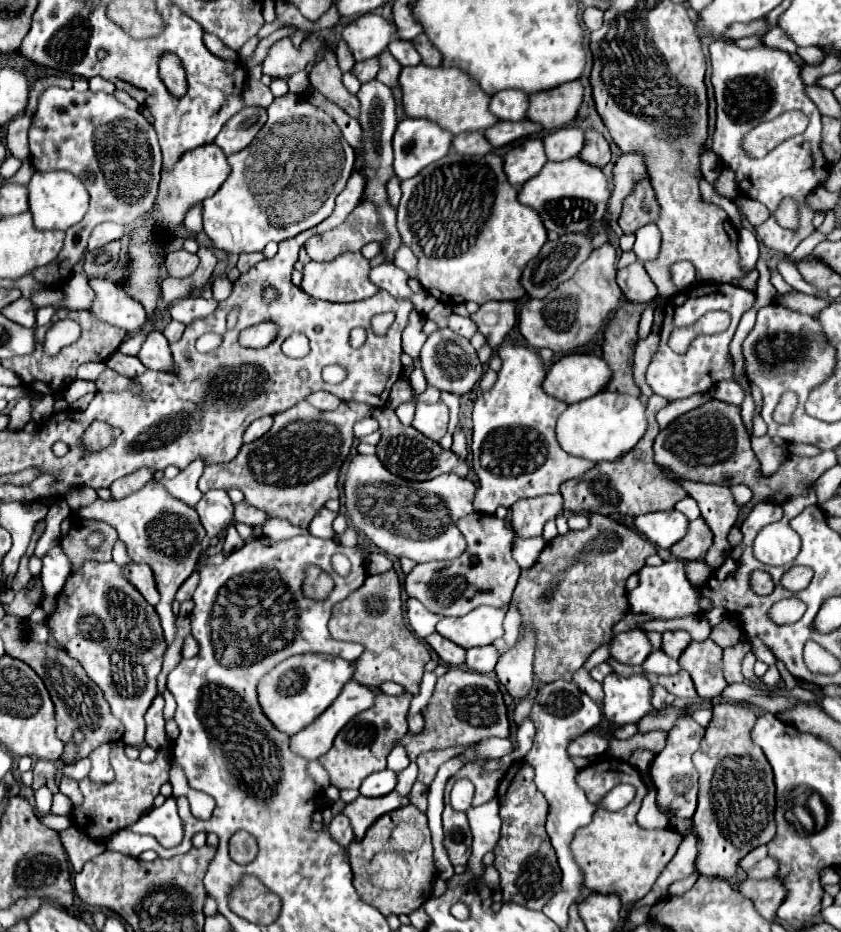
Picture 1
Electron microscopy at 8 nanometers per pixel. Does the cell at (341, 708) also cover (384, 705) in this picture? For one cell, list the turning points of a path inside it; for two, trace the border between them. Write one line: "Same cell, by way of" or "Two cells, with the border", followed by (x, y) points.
Two cells, with the border (318, 760), (323, 754), (329, 752), (333, 747), (337, 734), (357, 714), (373, 707), (376, 695)

